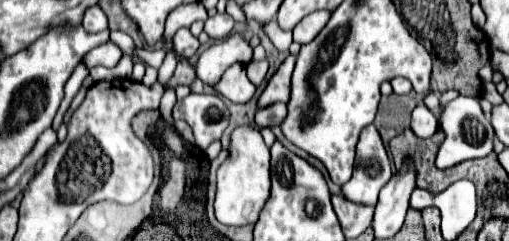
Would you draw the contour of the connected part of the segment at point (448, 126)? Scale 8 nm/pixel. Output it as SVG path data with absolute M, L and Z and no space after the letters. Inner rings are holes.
M459 96L451 102L447 102L441 108L441 116L439 116L439 124L441 130L445 132L445 140L439 146L437 152L437 168L453 168L465 160L473 160L473 158L485 158L491 150L493 150L493 128L489 118L483 114L477 98L469 98L469 96Z

